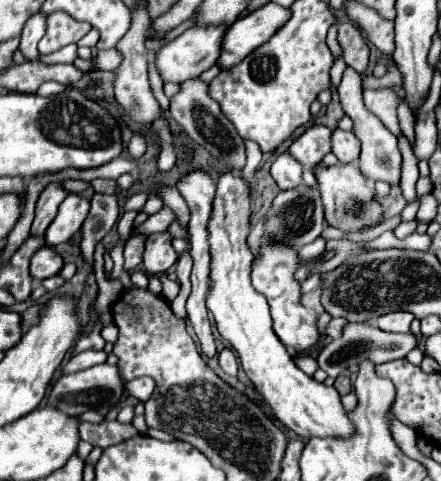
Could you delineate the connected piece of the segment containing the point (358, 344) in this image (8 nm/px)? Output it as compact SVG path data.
M369 322L363 324L345 324L341 338L327 342L319 354L317 354L317 364L321 370L325 370L331 378L337 378L339 374L347 372L349 366L359 364L361 360L371 360L373 364L383 364L391 360L405 358L413 348L417 346L417 338L413 332L407 334L395 334L395 332L383 332L377 326L371 326Z

